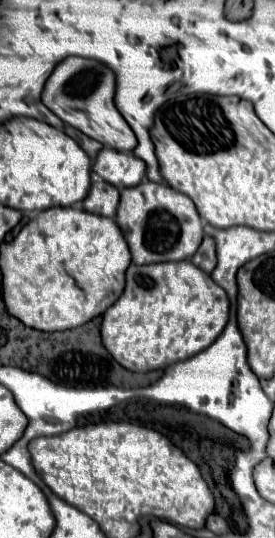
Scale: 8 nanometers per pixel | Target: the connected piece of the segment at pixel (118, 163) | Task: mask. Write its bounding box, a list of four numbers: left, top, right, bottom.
[92,147,146,191]

